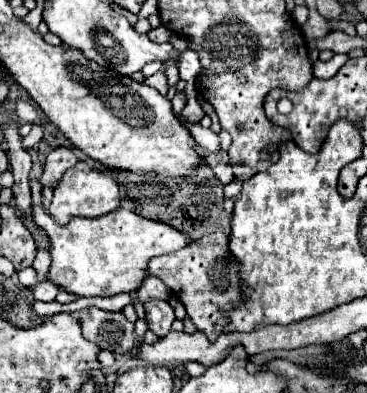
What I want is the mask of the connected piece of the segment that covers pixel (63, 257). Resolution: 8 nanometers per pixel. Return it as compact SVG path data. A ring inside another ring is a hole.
M31 181L30 188L34 222L50 236L52 266L48 270L48 280L70 294L114 296L136 290L146 276L146 264L150 258L180 250L192 242L186 234L180 234L168 224L146 220L122 208L98 218L70 218L70 222L62 226L43 209L41 183Z

